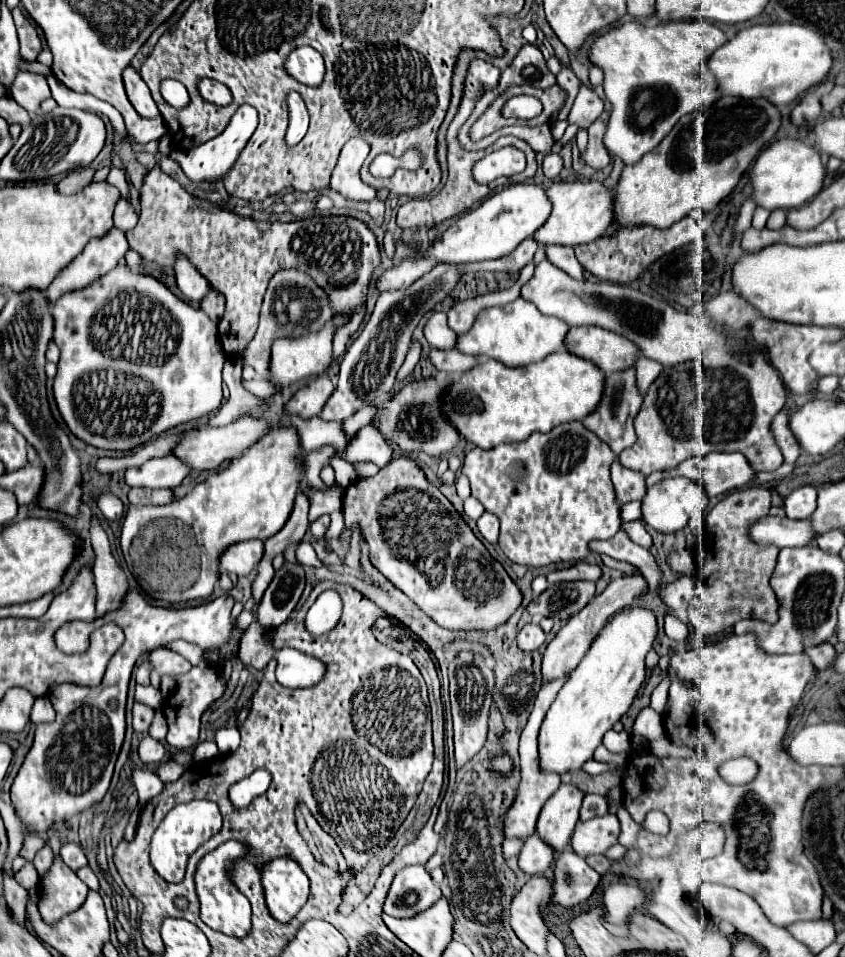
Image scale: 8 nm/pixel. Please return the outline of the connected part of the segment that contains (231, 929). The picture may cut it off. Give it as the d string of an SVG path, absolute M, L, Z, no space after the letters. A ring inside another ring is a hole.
M227 841L209 855L205 855L195 873L197 895L201 901L201 919L211 929L237 938L244 938L250 932L252 911L249 900L235 887L229 873L237 865L237 861L247 857L249 851L251 851L251 847L247 843Z

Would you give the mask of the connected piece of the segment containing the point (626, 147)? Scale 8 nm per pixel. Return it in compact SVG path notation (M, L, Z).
M701 19L669 21L655 27L627 21L593 41L587 57L605 75L603 89L605 99L611 103L611 115L603 145L613 159L621 159L623 165L637 163L641 155L661 143L665 133L683 115L709 109L717 101L717 82L707 70L701 69L725 41L727 37L719 27Z

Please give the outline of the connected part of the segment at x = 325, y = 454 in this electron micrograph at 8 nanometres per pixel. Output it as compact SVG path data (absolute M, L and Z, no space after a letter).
M325 445L325 447L321 447L321 449L315 449L315 451L311 451L311 453L305 453L303 465L305 465L307 481L309 481L313 487L325 489L325 483L321 481L319 473L321 473L321 469L323 469L325 465L329 465L329 459L331 459L333 455L335 455L335 447L331 447L331 445Z

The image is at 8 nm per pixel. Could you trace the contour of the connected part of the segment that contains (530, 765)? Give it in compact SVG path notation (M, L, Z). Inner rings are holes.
M565 679L561 681L551 681L547 685L541 687L537 699L535 699L535 705L533 705L533 711L529 715L529 721L525 725L525 729L521 731L521 739L519 739L519 757L521 757L521 781L519 781L519 789L517 789L517 797L513 801L513 805L505 811L505 819L503 819L503 837L505 839L527 839L535 833L535 821L537 821L537 815L541 811L541 807L545 805L545 801L559 789L561 781L557 775L549 775L549 773L541 773L539 771L539 765L537 765L537 733L539 733L539 727L541 727L541 721L547 713L547 709L551 707L553 699L557 697L559 689L563 687Z

